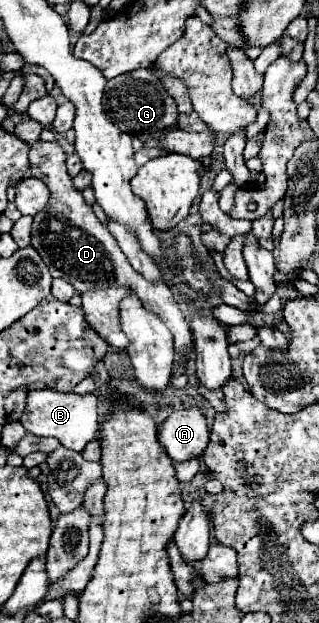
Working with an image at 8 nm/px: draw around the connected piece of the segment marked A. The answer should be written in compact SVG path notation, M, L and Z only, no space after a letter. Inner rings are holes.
M185 407L167 417L157 439L175 463L183 463L203 455L209 445L209 427L201 409Z

